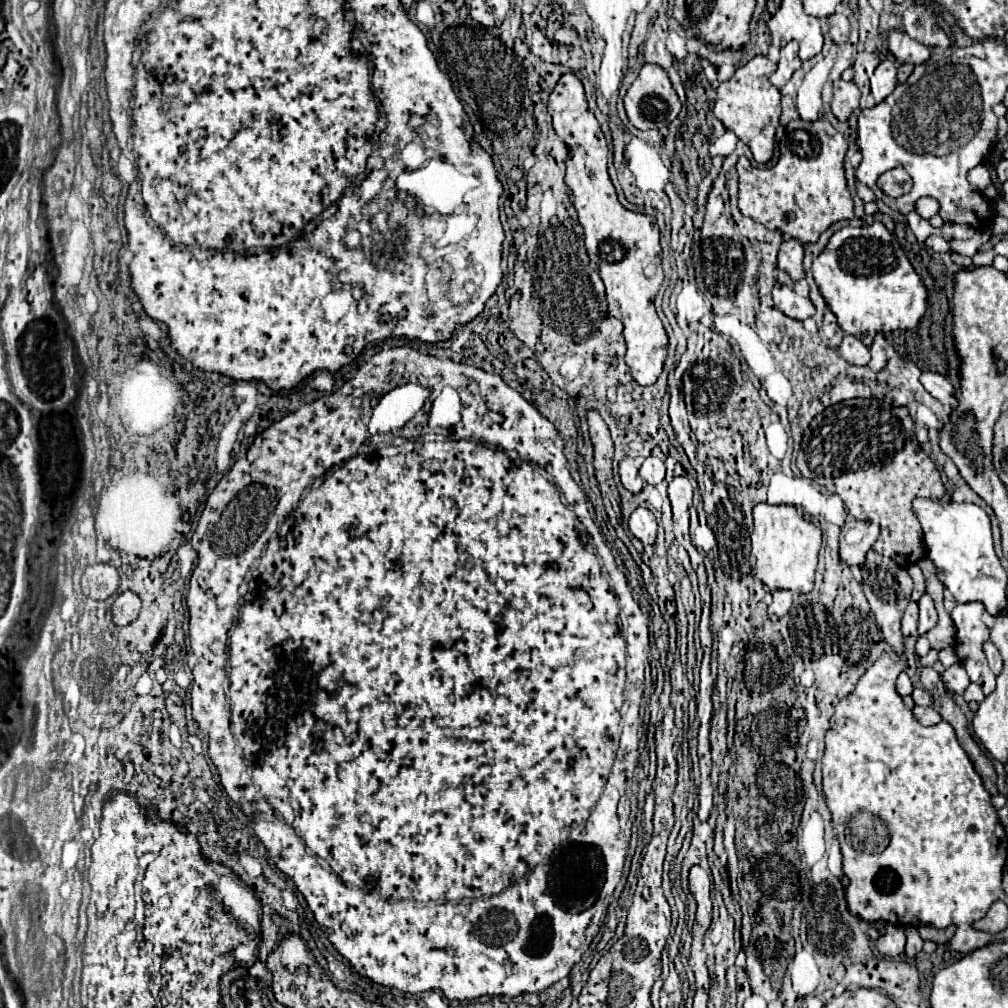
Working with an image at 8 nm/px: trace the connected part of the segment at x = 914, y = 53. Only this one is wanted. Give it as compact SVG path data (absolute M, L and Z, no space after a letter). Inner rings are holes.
M890 31L890 37L888 37L888 49L894 53L896 61L898 63L912 63L912 65L920 65L924 63L932 49L910 39L906 33L902 31Z

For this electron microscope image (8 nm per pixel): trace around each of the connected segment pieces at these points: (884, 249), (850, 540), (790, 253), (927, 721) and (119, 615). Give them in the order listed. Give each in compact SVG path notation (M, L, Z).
M878 221L836 231L812 263L814 281L844 333L870 345L876 333L914 329L926 313L926 287L896 237Z
M848 517L840 531L840 557L846 565L862 565L866 551L874 545L880 527L872 521L858 521Z
M788 239L782 243L778 251L778 269L786 271L794 281L804 279L804 267L802 267L804 247L798 239Z
M914 707L914 717L922 723L922 725L936 725L942 721L942 717L932 709L932 707Z
M124 591L120 593L116 599L114 599L114 605L112 605L112 621L116 625L128 625L132 623L138 613L140 613L140 597L134 593L134 591Z

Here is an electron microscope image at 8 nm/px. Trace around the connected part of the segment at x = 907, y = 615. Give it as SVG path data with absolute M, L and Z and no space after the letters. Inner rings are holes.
M910 601L904 611L904 617L902 617L902 633L916 635L916 625L918 625L918 607L914 601Z

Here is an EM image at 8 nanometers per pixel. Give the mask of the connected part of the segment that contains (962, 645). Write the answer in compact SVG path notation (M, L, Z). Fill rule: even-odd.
M964 603L956 605L950 613L956 627L956 645L954 651L968 671L972 683L978 683L984 695L990 695L996 687L996 679L984 659L984 639L988 639L988 625L984 623L984 605L982 603Z

